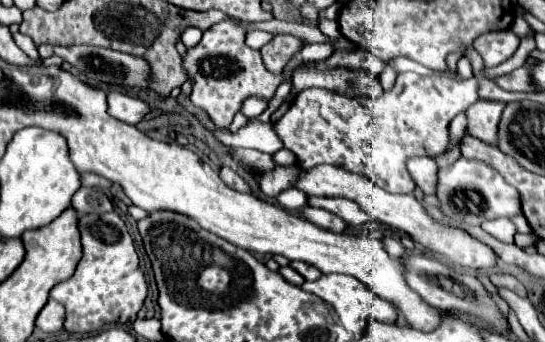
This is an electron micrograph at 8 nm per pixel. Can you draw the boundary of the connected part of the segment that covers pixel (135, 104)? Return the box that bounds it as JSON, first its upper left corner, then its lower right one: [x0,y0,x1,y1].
[107,93,151,125]

